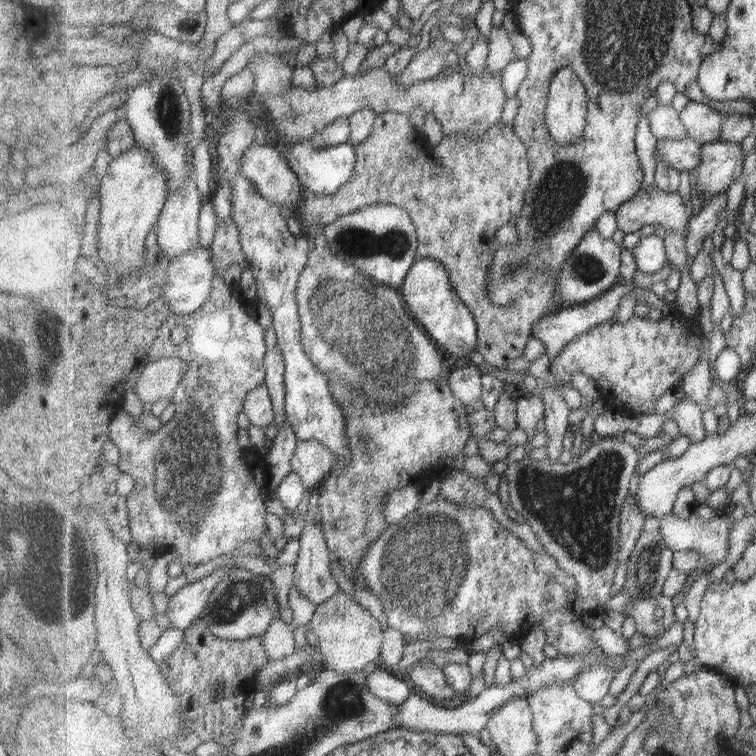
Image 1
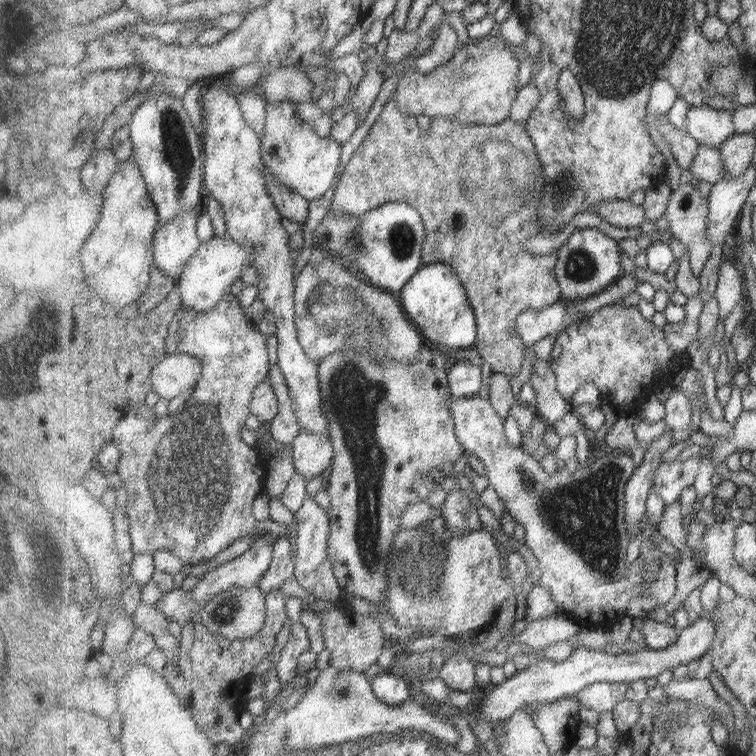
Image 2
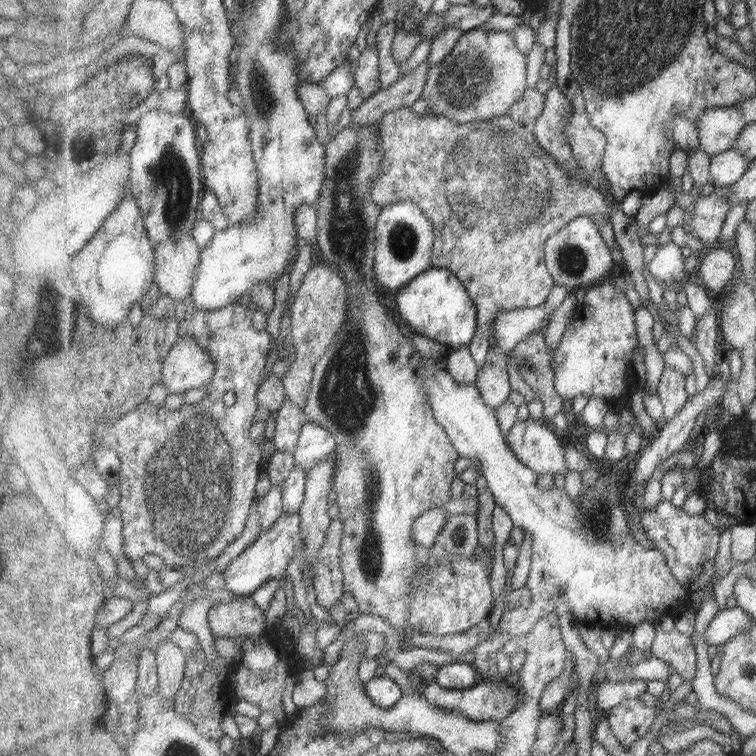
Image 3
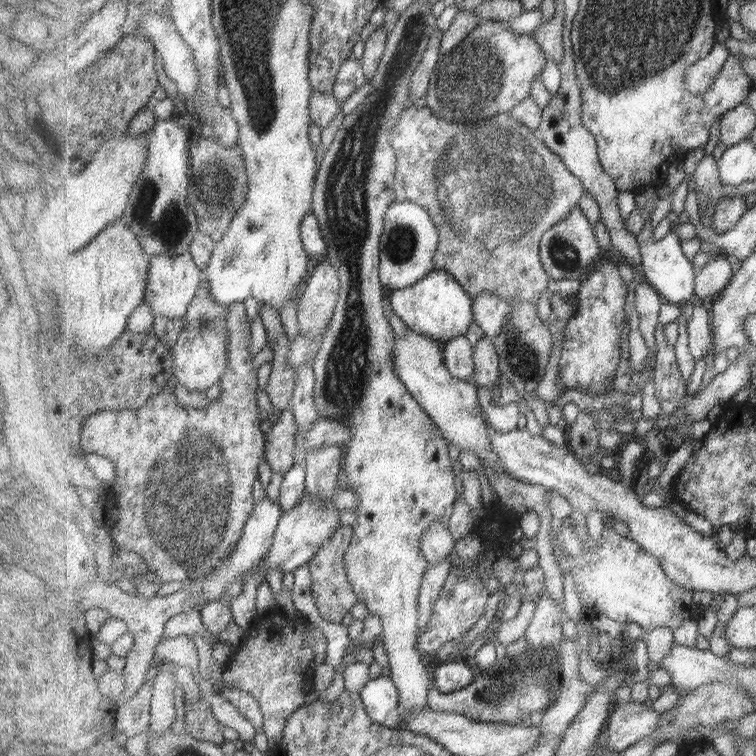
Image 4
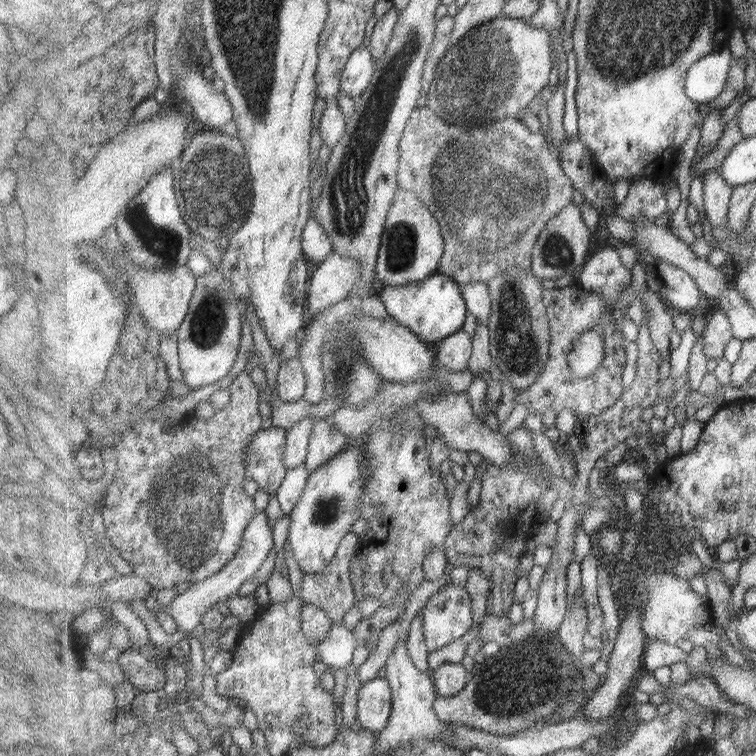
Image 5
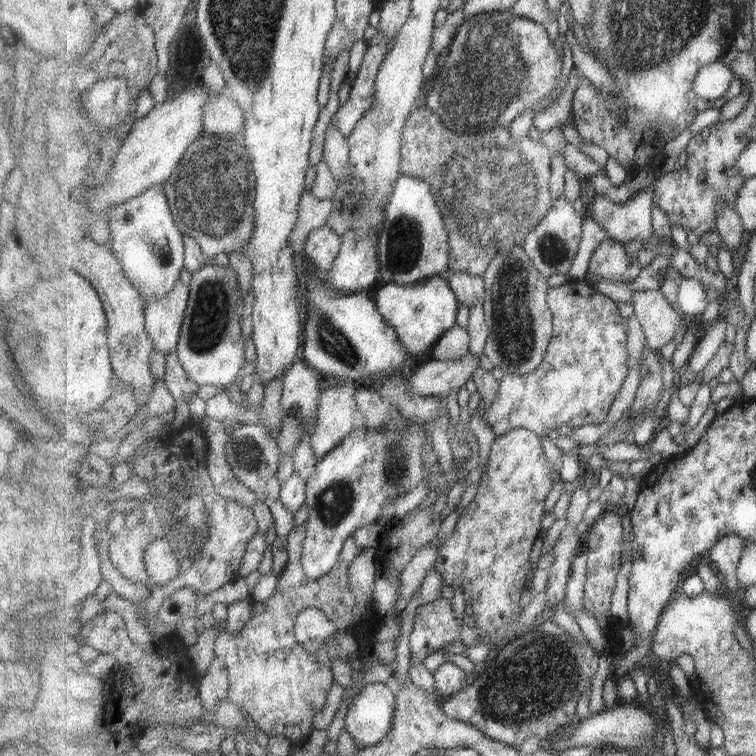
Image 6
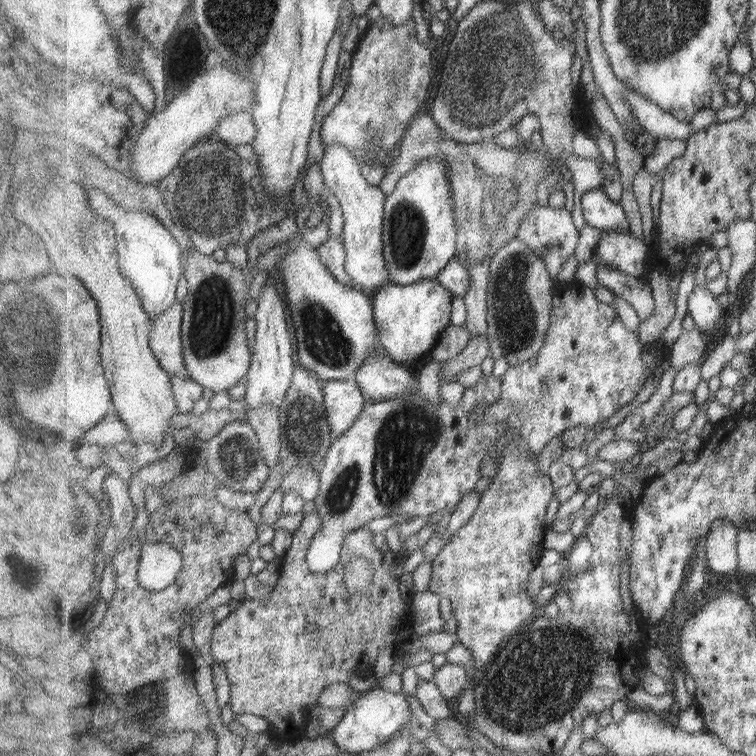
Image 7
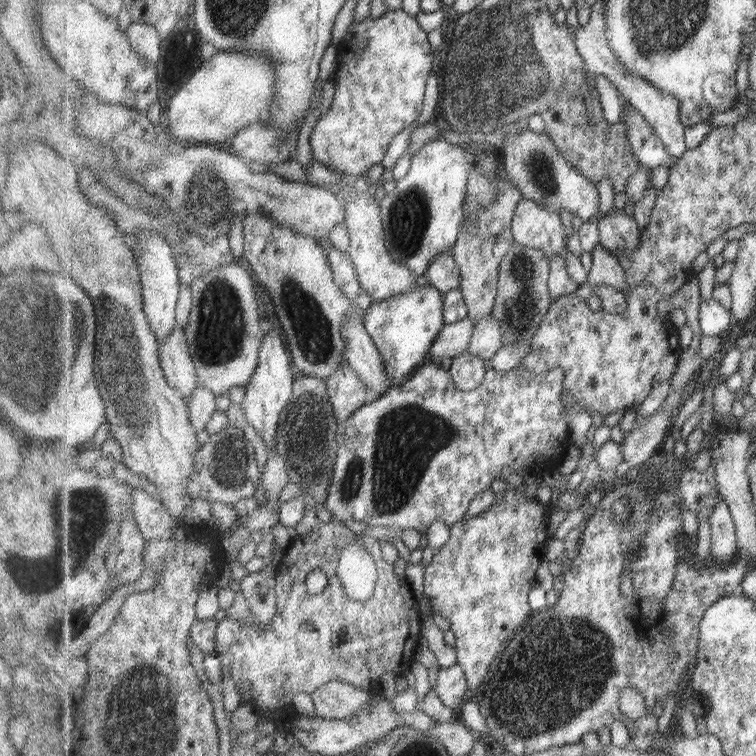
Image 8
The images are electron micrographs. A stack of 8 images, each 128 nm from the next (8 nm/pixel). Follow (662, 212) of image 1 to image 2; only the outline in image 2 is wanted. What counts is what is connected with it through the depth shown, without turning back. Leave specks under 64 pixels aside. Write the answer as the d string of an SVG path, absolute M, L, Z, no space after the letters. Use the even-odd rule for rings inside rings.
M681 182L680 187L670 194L666 203L664 216L667 218L669 230L672 236L685 244L689 250L690 264L695 275L700 275L705 268L707 260L711 256L714 243L707 236L707 225L709 225L709 208L707 208L707 198L703 198L693 187L693 182ZM609 200L601 202L595 212L602 220L623 229L639 228L647 222L643 206L635 206L631 200Z

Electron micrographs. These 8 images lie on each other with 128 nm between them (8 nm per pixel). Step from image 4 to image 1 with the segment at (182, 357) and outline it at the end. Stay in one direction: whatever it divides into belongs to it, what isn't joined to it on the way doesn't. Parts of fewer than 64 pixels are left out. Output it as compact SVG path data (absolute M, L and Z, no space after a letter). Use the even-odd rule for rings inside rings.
M177 357L151 361L136 382L134 393L143 404L155 404L163 398L172 399L190 364Z

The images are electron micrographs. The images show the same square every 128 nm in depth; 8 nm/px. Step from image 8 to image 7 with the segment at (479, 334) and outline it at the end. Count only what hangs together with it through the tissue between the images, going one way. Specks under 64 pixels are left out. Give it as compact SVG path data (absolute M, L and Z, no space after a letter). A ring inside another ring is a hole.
M489 335L477 336L477 338L472 338L470 344L459 356L441 363L439 374L442 376L443 382L450 380L458 383L459 372L483 364L485 358L489 358L489 356L492 356L491 338ZM446 375L450 377L446 377Z

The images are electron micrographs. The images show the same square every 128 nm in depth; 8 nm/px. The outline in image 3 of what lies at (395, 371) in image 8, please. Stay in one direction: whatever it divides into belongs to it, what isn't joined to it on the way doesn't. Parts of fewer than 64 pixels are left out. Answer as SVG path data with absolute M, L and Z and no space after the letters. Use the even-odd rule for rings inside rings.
M432 267L430 270L423 272L423 275L417 276L406 287L393 294L395 302L391 302L398 314L403 317L409 324L409 328L417 334L431 339L435 343L448 345L451 348L468 347L475 338L478 330L478 308L475 301L471 298L466 289L466 285L451 270L447 268Z

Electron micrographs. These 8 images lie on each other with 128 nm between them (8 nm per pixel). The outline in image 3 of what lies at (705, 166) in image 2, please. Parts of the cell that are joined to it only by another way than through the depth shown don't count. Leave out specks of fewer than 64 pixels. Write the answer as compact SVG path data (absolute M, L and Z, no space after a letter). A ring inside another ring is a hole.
M733 148L712 156L712 184L717 187L731 187L739 182L749 170L752 160Z

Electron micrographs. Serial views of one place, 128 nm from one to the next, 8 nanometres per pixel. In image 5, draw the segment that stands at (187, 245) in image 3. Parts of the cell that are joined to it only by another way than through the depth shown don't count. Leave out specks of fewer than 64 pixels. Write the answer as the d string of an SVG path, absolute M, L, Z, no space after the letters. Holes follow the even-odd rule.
M126 262L127 277L131 292L138 302L139 311L146 319L147 326L157 332L160 338L179 331L187 318L197 279L187 266L169 271L151 271L132 262Z

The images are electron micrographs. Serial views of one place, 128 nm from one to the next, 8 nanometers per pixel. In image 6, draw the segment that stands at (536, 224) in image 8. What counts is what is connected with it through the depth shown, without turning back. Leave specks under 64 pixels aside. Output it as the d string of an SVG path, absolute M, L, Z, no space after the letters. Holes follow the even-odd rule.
M561 196L555 200L555 205L551 206L551 211L541 220L538 228L535 228L527 236L523 247L526 254L533 260L535 268L543 276L549 278L555 274L568 275L580 250L583 238L583 224L584 220L573 208L573 202L569 202Z

